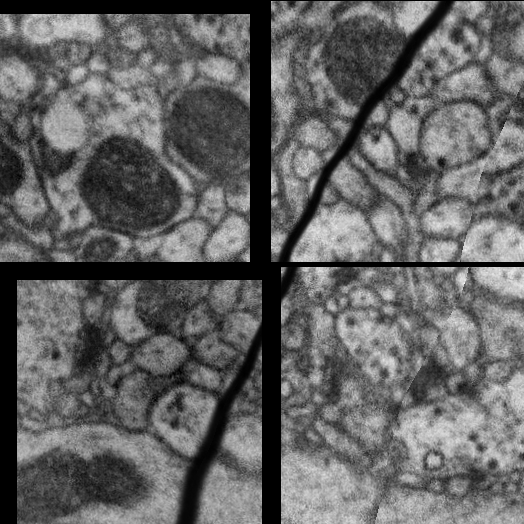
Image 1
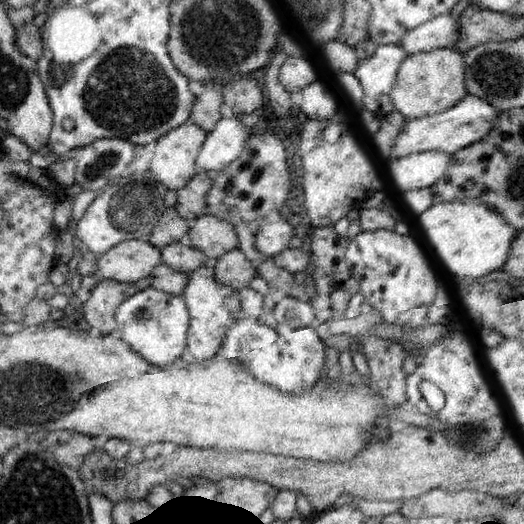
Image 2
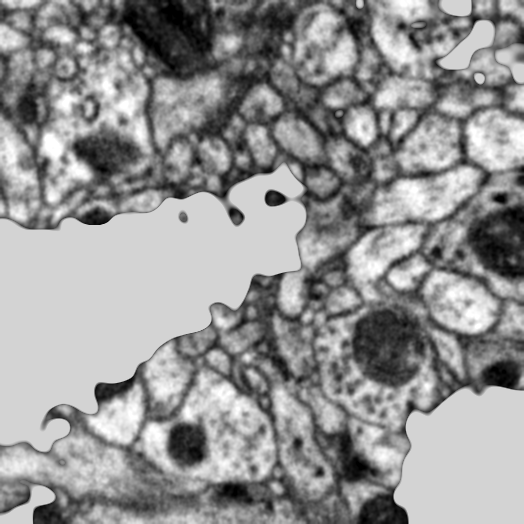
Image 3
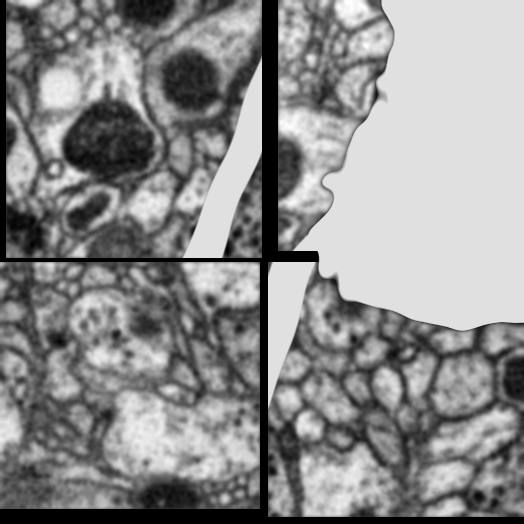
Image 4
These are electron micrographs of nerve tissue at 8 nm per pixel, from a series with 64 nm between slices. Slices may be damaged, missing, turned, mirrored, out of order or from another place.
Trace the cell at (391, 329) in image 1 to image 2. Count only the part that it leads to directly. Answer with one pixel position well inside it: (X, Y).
(396, 274)

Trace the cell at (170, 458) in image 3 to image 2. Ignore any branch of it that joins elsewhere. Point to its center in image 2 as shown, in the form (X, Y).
(287, 354)

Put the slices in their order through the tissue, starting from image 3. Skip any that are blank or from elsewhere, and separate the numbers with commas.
3, 4, 2, 1

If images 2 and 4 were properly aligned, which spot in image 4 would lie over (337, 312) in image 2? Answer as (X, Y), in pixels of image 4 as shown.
(60, 364)

